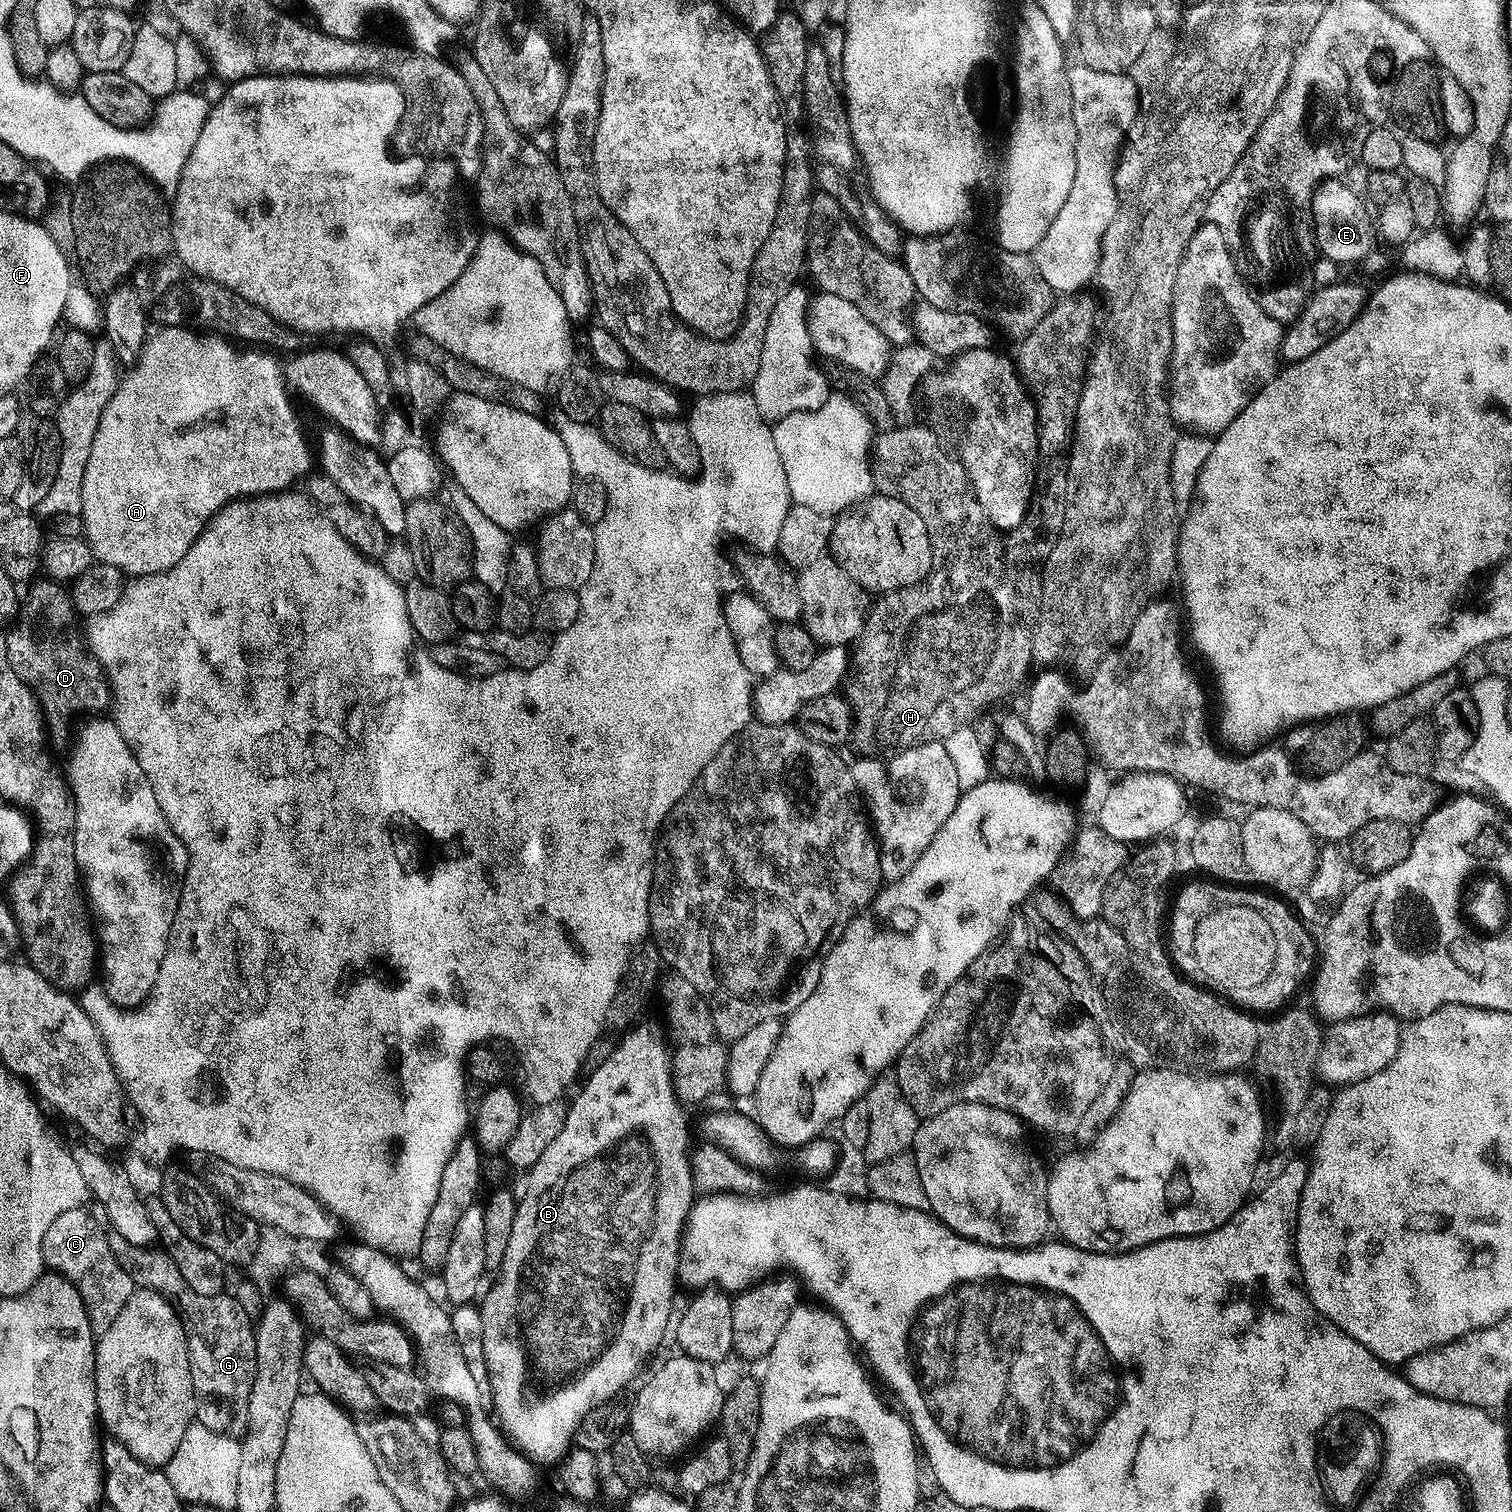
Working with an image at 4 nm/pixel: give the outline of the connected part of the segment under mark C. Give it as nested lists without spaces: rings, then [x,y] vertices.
[[[84,1208],[66,1210],[66,1214],[58,1214],[58,1218],[54,1218],[54,1222],[50,1222],[50,1228],[46,1230],[46,1236],[42,1242],[45,1265],[53,1273],[66,1277],[81,1292],[82,1302],[86,1306],[90,1318],[92,1334],[97,1338],[106,1334],[106,1330],[110,1330],[114,1326],[114,1320],[118,1318],[118,1314],[122,1314],[122,1308],[126,1306],[126,1302],[132,1297],[134,1291],[130,1274],[120,1265],[114,1250],[110,1250],[109,1233],[104,1232],[105,1225],[101,1224]]]

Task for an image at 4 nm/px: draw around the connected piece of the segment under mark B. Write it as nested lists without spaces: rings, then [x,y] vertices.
[[[635,1028],[625,1031],[616,1041],[615,1052],[591,1069],[593,1072],[588,1076],[588,1085],[568,1104],[568,1117],[558,1138],[546,1146],[542,1158],[538,1158],[536,1165],[527,1173],[528,1185],[524,1188],[524,1197],[521,1195],[516,1205],[514,1230],[510,1230],[510,1242],[495,1277],[496,1285],[489,1290],[488,1297],[487,1292],[483,1297],[484,1349],[490,1377],[490,1400],[496,1403],[495,1419],[507,1439],[535,1463],[537,1460],[540,1464],[552,1464],[555,1460],[563,1461],[569,1455],[581,1422],[592,1410],[623,1393],[620,1391],[639,1374],[644,1360],[650,1359],[652,1351],[663,1342],[664,1331],[667,1328],[669,1331],[673,1319],[672,1299],[678,1289],[680,1246],[694,1203],[688,1120],[684,1117],[685,1109],[674,1087],[672,1052],[664,1041],[665,1033],[655,1032],[652,1028]]]

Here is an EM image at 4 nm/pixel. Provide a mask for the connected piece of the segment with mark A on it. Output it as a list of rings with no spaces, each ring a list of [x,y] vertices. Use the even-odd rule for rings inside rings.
[[[164,326],[159,329],[161,332],[156,332],[147,337],[144,342],[144,348],[140,352],[136,363],[127,369],[128,372],[123,373],[122,379],[116,385],[116,392],[110,398],[110,402],[106,406],[106,410],[102,414],[102,418],[98,422],[98,434],[94,434],[94,446],[90,446],[90,462],[86,462],[86,474],[83,478],[83,500],[80,503],[78,515],[84,519],[84,534],[83,539],[87,540],[92,548],[92,555],[101,564],[109,564],[123,572],[125,577],[135,578],[145,576],[154,572],[161,572],[167,568],[173,568],[178,561],[184,557],[186,550],[190,550],[193,542],[200,537],[200,532],[207,526],[209,520],[224,507],[225,504],[241,498],[251,498],[253,496],[263,496],[265,494],[275,494],[293,487],[295,480],[300,480],[312,468],[312,452],[308,449],[308,440],[304,437],[304,428],[300,425],[300,420],[296,417],[296,412],[292,409],[292,400],[288,397],[288,388],[284,385],[284,374],[280,370],[279,364],[266,352],[266,350],[256,350],[260,352],[243,352],[240,348],[235,348],[223,335],[215,334],[216,336],[203,336],[203,331],[193,330],[188,326]]]

